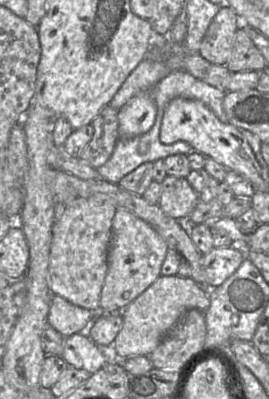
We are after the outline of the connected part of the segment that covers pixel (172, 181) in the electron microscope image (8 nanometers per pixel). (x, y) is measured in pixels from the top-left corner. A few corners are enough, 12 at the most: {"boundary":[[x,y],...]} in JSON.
{"boundary":[[167,175],[158,206],[187,221],[200,203],[186,178]]}

